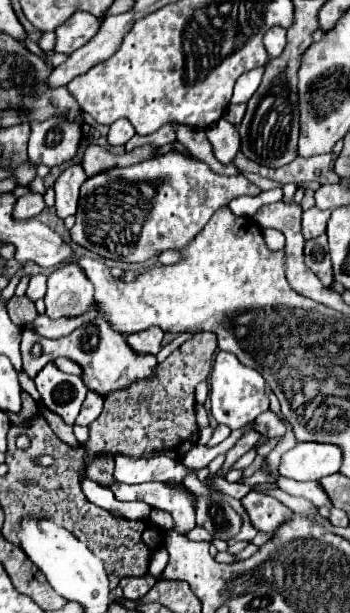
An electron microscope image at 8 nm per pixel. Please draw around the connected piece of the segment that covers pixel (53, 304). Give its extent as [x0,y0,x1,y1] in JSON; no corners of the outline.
[45,262,93,318]

